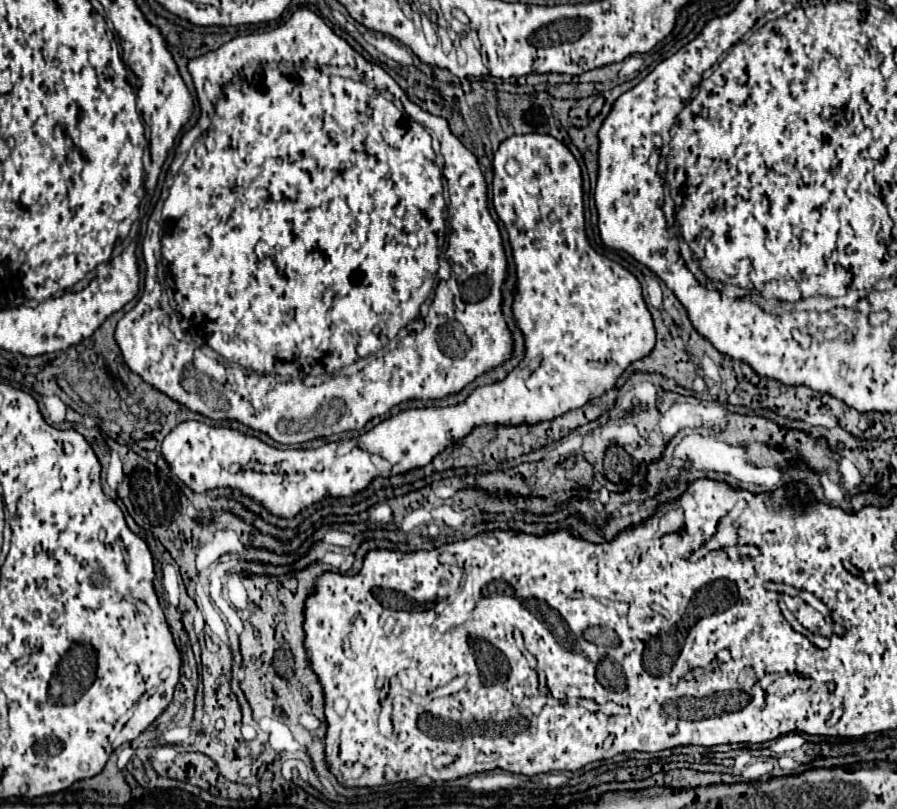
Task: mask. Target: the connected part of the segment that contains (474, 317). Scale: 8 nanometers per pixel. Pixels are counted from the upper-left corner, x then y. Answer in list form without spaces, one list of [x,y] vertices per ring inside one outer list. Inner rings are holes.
[[[296,9],[296,11],[292,13],[292,17],[290,17],[284,25],[280,25],[280,27],[276,27],[276,29],[268,30],[266,33],[239,35],[231,41],[224,43],[222,47],[218,47],[216,51],[208,51],[208,53],[204,53],[204,55],[200,55],[200,57],[196,57],[196,59],[190,59],[190,61],[188,61],[188,71],[190,71],[190,75],[192,75],[192,81],[194,81],[194,87],[196,87],[196,95],[198,95],[198,103],[200,103],[200,113],[202,113],[202,117],[200,117],[198,123],[210,123],[210,129],[208,129],[206,133],[202,133],[202,135],[194,141],[192,149],[188,151],[188,157],[186,157],[184,165],[180,167],[178,175],[174,177],[174,183],[172,183],[172,187],[170,187],[170,195],[168,195],[168,199],[164,201],[164,209],[162,209],[162,233],[160,233],[160,239],[162,239],[162,267],[164,267],[164,271],[166,271],[166,289],[174,289],[174,295],[172,295],[170,305],[172,305],[172,311],[176,313],[176,317],[180,319],[182,331],[184,331],[186,335],[190,335],[190,337],[202,339],[202,341],[196,341],[198,347],[200,347],[200,345],[210,347],[210,349],[212,349],[214,353],[218,353],[222,359],[234,363],[234,367],[224,367],[224,365],[220,365],[214,357],[208,357],[208,355],[204,355],[202,351],[198,351],[196,347],[190,347],[190,345],[186,345],[186,343],[180,343],[180,341],[174,337],[174,333],[170,331],[170,315],[166,315],[166,313],[162,311],[162,307],[160,307],[162,287],[160,287],[158,277],[156,277],[156,265],[158,265],[158,261],[156,261],[156,245],[154,245],[154,243],[144,243],[144,261],[146,261],[144,291],[142,291],[140,301],[118,321],[118,325],[116,325],[116,335],[114,335],[114,339],[116,339],[116,343],[118,343],[120,351],[122,351],[124,363],[130,367],[130,371],[134,371],[134,373],[140,375],[146,383],[150,383],[154,389],[162,391],[164,395],[168,395],[170,399],[182,403],[184,407],[188,407],[188,409],[194,411],[194,413],[200,413],[200,415],[204,415],[204,417],[208,417],[208,419],[214,419],[214,421],[234,419],[234,421],[244,423],[246,427],[250,427],[250,429],[254,429],[254,431],[262,431],[262,433],[270,435],[270,437],[272,437],[276,443],[280,443],[280,445],[300,445],[300,443],[306,443],[306,441],[312,441],[312,439],[330,437],[330,435],[338,435],[338,433],[344,433],[344,431],[360,431],[360,429],[364,429],[364,425],[366,425],[368,421],[372,421],[374,417],[382,417],[384,413],[388,413],[392,407],[396,407],[396,405],[402,403],[402,401],[410,401],[410,399],[434,401],[434,399],[442,399],[442,397],[460,393],[460,391],[462,391],[468,383],[472,383],[476,377],[480,377],[480,375],[496,369],[498,365],[502,365],[506,359],[512,357],[512,353],[514,353],[514,339],[512,339],[512,333],[508,331],[506,321],[504,321],[504,317],[502,317],[502,283],[504,283],[506,277],[508,277],[508,261],[506,261],[506,253],[504,253],[504,245],[502,245],[502,235],[500,235],[500,229],[498,229],[496,221],[492,219],[492,215],[490,215],[490,211],[488,211],[488,189],[486,189],[486,181],[484,181],[484,175],[482,175],[482,171],[480,171],[478,159],[476,159],[474,153],[470,153],[470,151],[450,133],[450,127],[448,127],[448,121],[446,121],[446,119],[436,117],[436,115],[420,109],[416,103],[412,103],[412,101],[406,97],[406,93],[396,85],[396,81],[394,81],[382,67],[376,67],[376,65],[368,63],[360,53],[356,53],[342,37],[338,37],[338,35],[336,35],[316,13],[312,13],[310,9]],[[346,63],[348,63],[348,67],[352,67],[354,71],[362,73],[366,79],[378,79],[382,91],[380,91],[378,87],[372,87],[372,85],[364,83],[364,81],[356,81],[356,79],[350,79],[350,77],[340,77],[340,75],[336,75],[336,73],[338,73],[338,67],[340,67],[340,65],[346,67]],[[384,91],[388,91],[396,101],[400,101],[402,107],[404,107],[404,111],[406,111],[412,119],[406,117],[406,115],[384,95]],[[426,129],[430,129],[430,131],[438,137],[438,141],[442,143],[442,153],[444,153],[444,161],[446,161],[446,163],[444,163],[444,177],[446,177],[446,181],[448,181],[448,193],[450,193],[450,203],[448,203],[450,245],[448,245],[446,257],[448,257],[452,263],[458,261],[458,263],[464,267],[464,271],[466,271],[466,281],[464,281],[460,287],[458,287],[458,285],[450,285],[450,283],[446,283],[446,281],[440,281],[438,287],[436,287],[436,295],[434,295],[434,301],[432,301],[432,305],[430,305],[430,311],[428,311],[428,315],[424,317],[424,331],[422,331],[422,333],[412,333],[412,335],[408,335],[400,347],[392,349],[390,353],[386,353],[386,355],[382,355],[382,357],[378,357],[378,359],[372,359],[372,361],[368,363],[368,367],[364,367],[364,371],[360,371],[360,373],[356,373],[356,375],[346,375],[346,373],[342,373],[344,367],[348,367],[348,365],[352,365],[352,363],[356,363],[356,361],[360,361],[360,359],[364,359],[364,357],[376,355],[384,345],[388,345],[388,343],[400,333],[400,329],[404,329],[408,323],[412,323],[412,321],[418,319],[420,307],[422,307],[422,303],[428,299],[428,295],[432,293],[434,283],[436,283],[436,273],[438,273],[438,267],[440,267],[440,265],[438,265],[438,239],[442,239],[442,231],[446,231],[446,215],[444,215],[444,213],[446,213],[446,201],[444,201],[442,171],[440,171],[440,169],[436,167],[436,163],[434,163],[434,161],[436,161],[436,153],[434,153],[434,149],[432,149],[432,137],[430,137],[430,133],[428,133]],[[304,377],[322,377],[324,383],[322,383],[322,385],[306,387],[306,385],[302,383]]]

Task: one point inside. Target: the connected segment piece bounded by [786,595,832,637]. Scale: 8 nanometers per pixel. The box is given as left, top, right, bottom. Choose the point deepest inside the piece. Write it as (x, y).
(805, 613)

